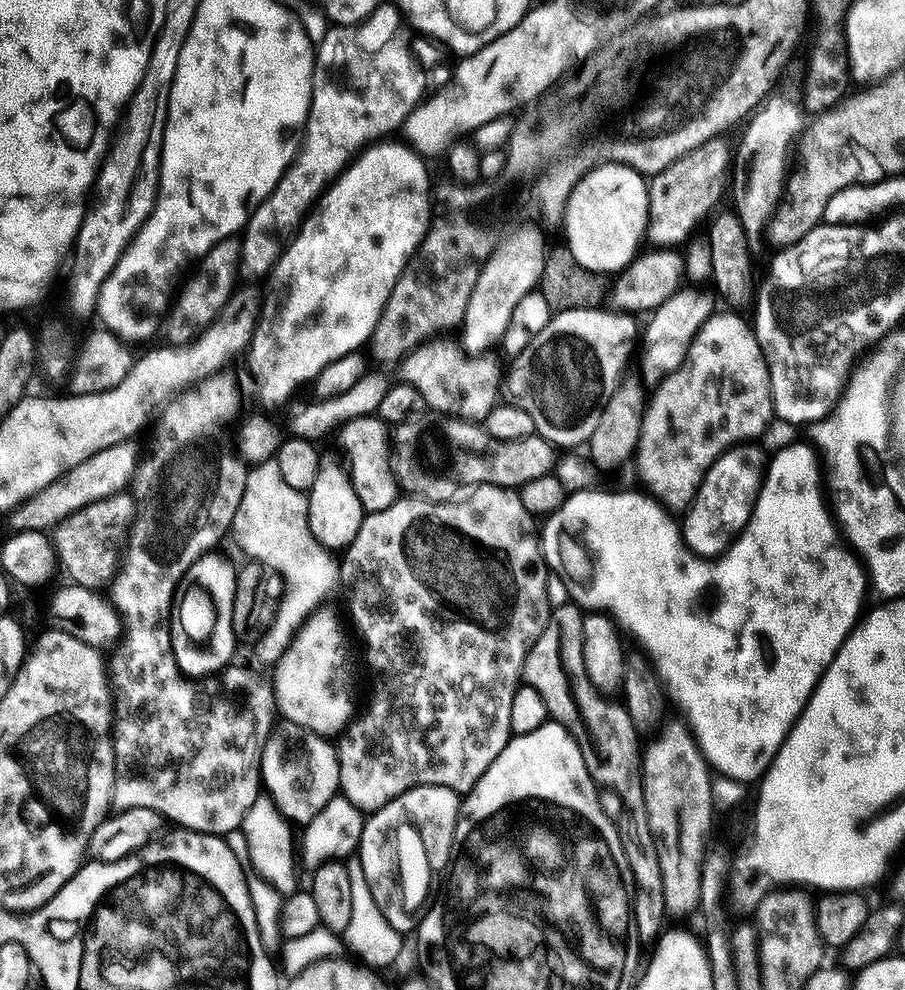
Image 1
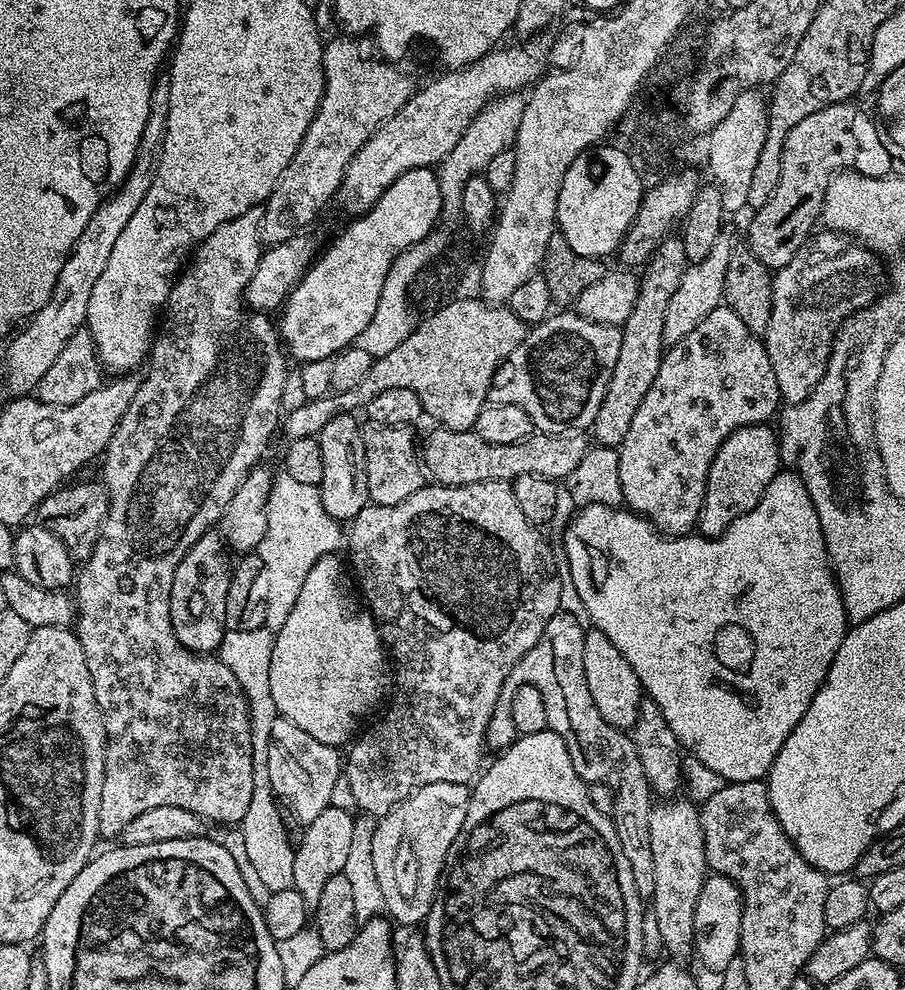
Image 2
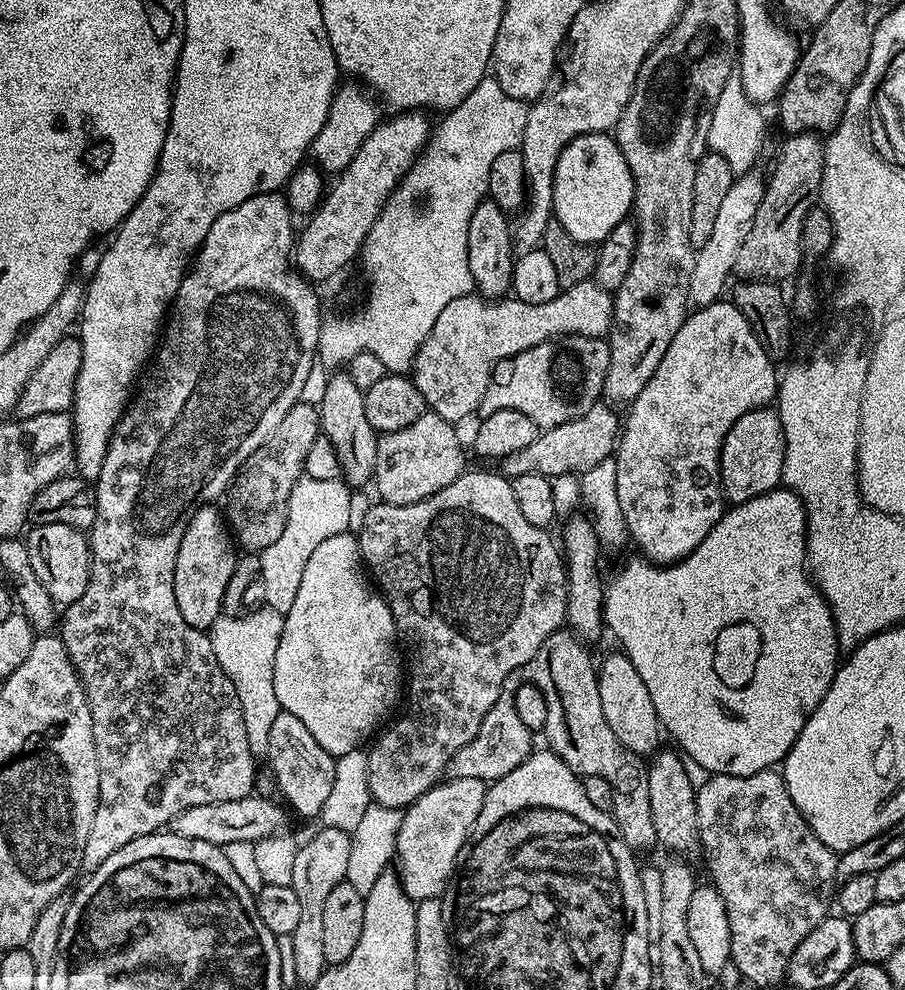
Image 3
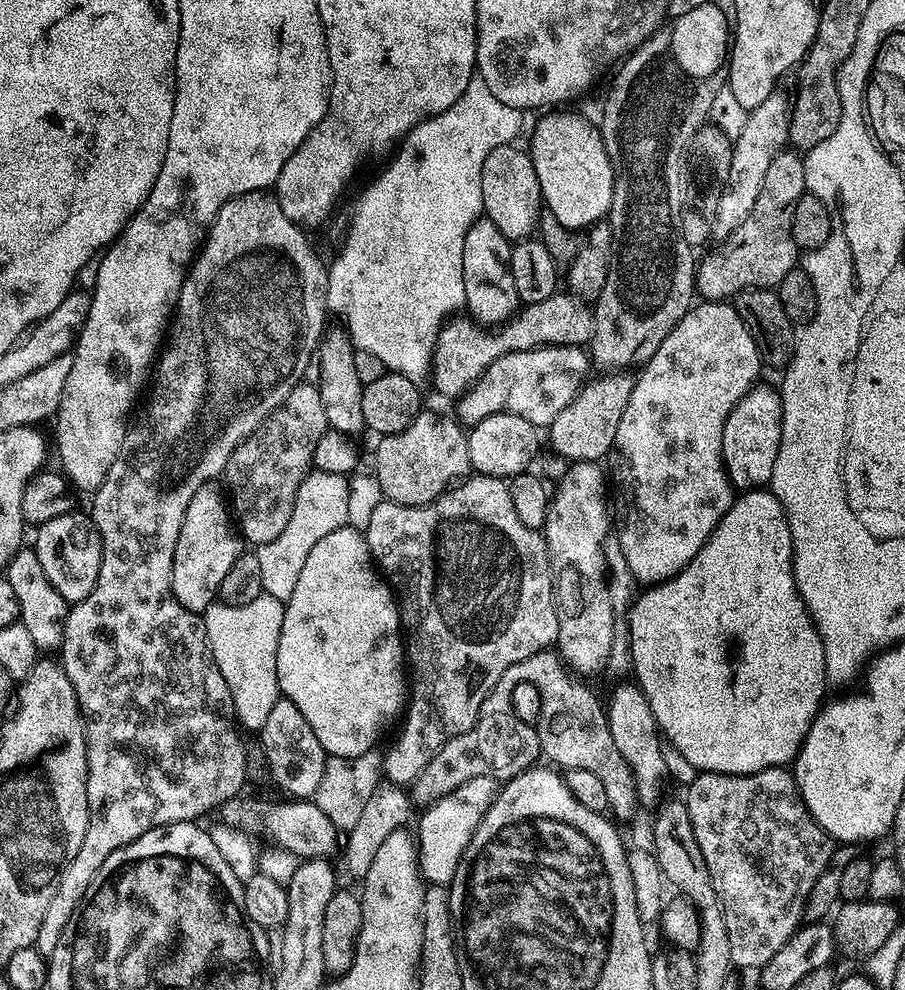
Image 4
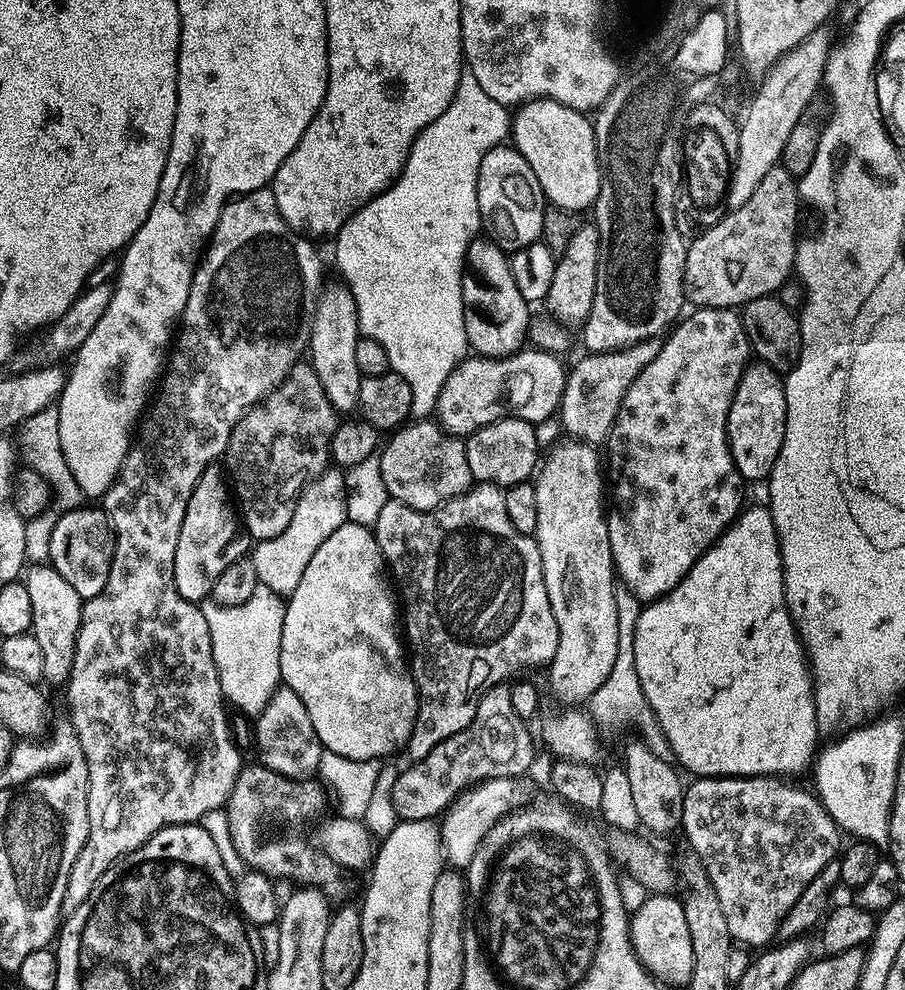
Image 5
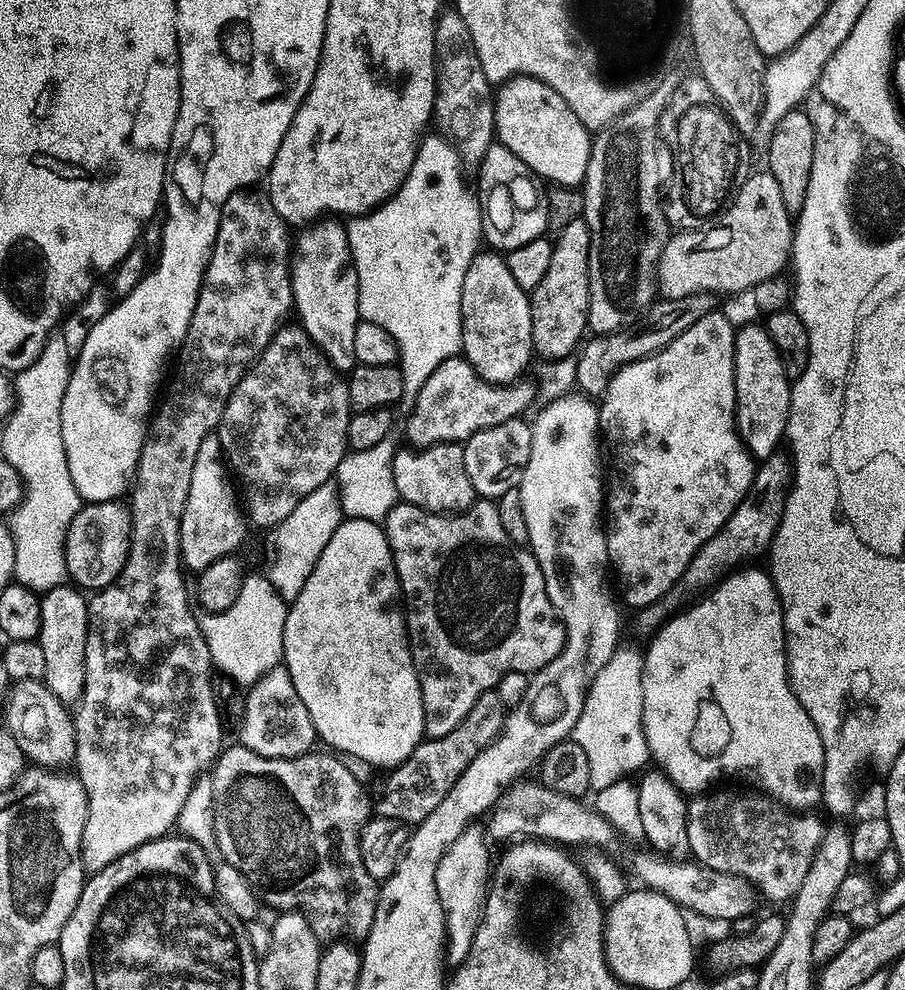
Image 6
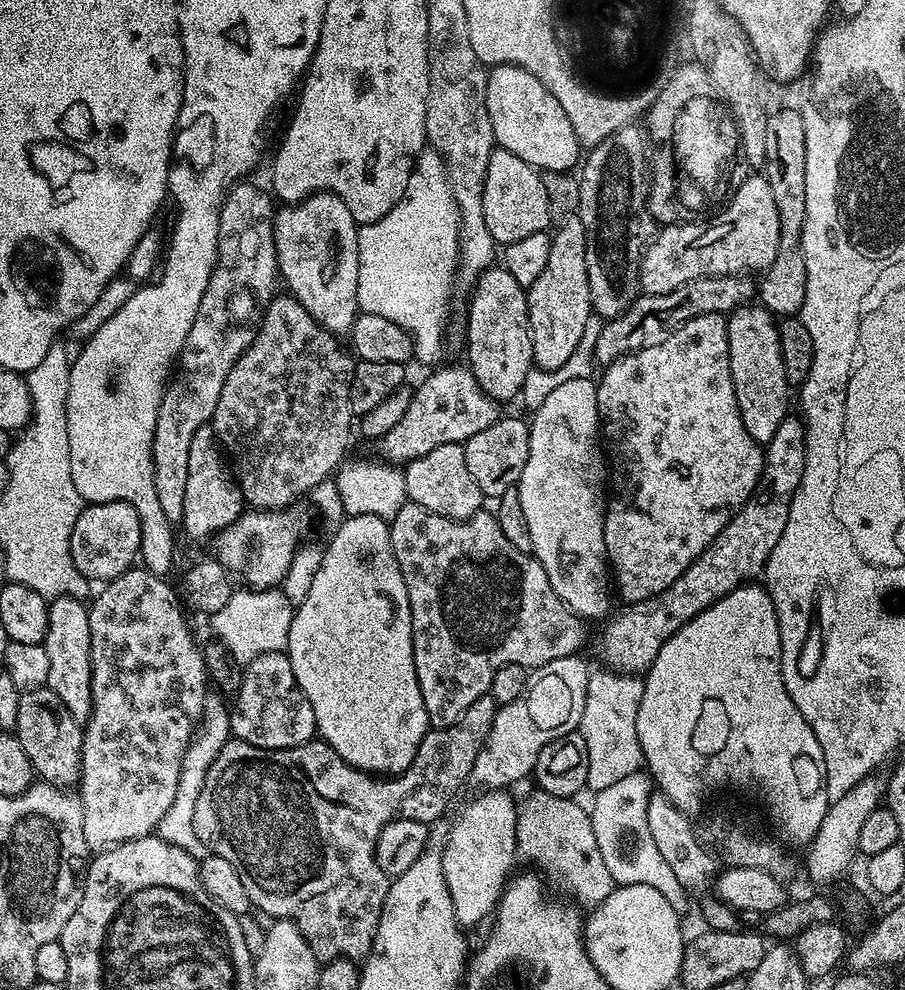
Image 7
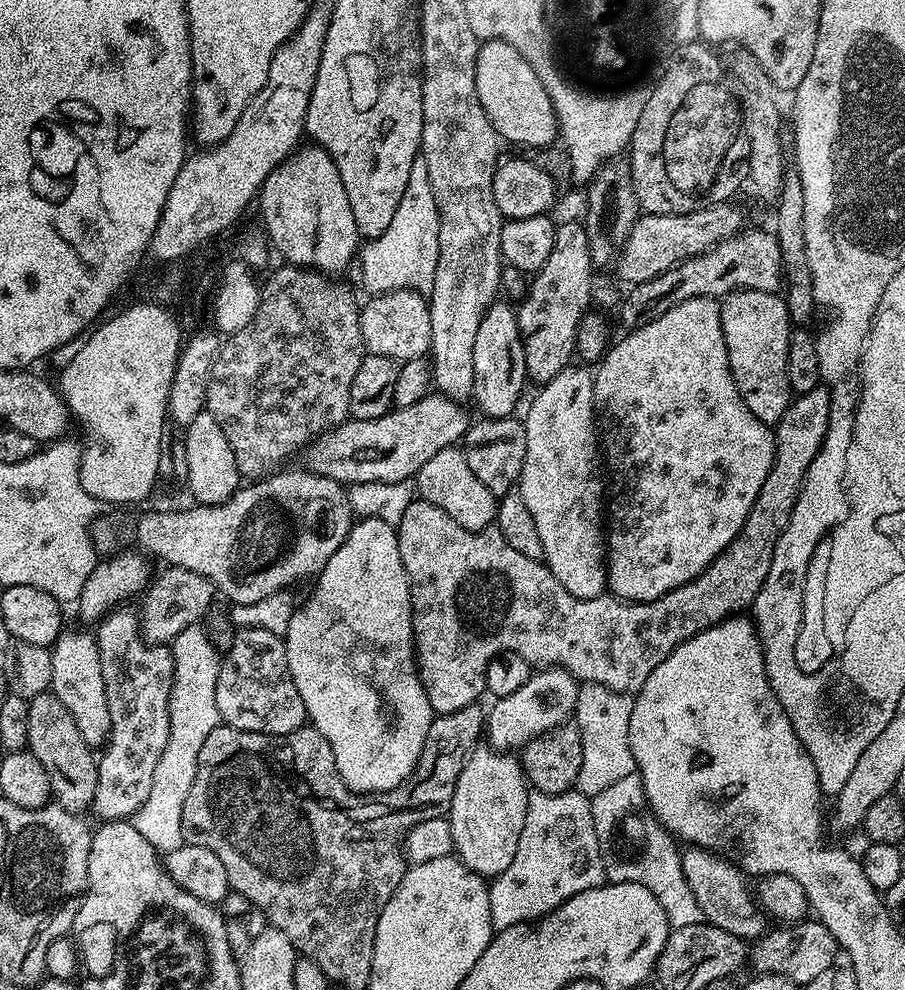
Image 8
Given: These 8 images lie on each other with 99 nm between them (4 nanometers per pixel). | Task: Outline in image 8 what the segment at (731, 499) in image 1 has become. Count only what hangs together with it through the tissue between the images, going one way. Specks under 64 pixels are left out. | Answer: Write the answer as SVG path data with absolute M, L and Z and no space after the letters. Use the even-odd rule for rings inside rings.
M737 288L723 297L720 306L726 354L738 394L763 424L774 426L787 410L794 393L786 378L786 350L794 327L783 295L749 288Z

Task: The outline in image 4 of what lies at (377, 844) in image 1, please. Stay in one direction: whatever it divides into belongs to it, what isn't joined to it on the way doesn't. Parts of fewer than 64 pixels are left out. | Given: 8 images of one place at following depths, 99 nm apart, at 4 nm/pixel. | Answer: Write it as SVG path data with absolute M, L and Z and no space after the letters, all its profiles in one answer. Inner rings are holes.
M470 778L470 782L462 782L462 786L458 786L458 790L446 794L438 802L428 805L427 808L419 813L420 836L418 832L418 859L423 879L429 885L451 885L454 874L458 870L458 862L462 858L462 854L466 850L466 846L470 842L474 830L478 830L478 826L482 822L486 810L490 810L490 806L496 801L497 791L498 781L494 778Z

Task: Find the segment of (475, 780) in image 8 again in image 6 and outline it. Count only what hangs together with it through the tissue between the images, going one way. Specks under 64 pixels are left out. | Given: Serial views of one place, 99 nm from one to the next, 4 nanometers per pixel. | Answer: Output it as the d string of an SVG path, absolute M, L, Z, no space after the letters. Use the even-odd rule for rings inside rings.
M470 826L442 854L434 882L438 890L438 902L444 911L444 959L447 967L454 970L470 954L470 942L478 930L478 922L484 913L484 903L488 897L488 885L494 871L493 857L488 857L484 845L485 835Z

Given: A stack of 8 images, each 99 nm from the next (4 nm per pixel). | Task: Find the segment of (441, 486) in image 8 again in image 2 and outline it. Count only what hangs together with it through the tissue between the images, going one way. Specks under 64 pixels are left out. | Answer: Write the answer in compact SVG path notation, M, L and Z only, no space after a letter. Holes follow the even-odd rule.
M372 426L369 429L364 432L368 498L373 504L394 506L425 487L426 472L418 455L418 440L412 437L413 429L408 426L402 428Z

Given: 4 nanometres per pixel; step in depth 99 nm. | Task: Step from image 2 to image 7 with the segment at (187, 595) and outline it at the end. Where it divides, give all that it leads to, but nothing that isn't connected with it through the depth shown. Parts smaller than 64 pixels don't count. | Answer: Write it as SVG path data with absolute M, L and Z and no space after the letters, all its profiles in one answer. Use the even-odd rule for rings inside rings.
M210 426L200 428L190 442L190 466L186 473L186 498L182 521L185 534L192 540L204 540L207 536L215 537L245 511L246 505L240 485L236 483L235 475L230 471L226 460L224 465L223 459L225 460L225 457L222 455L215 430Z

